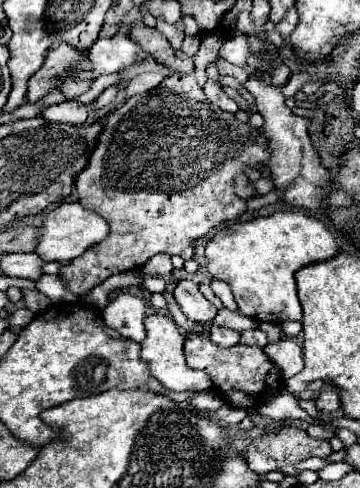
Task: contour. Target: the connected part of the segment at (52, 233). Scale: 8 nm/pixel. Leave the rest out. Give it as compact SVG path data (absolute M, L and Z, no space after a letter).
M72 202L72 204L60 204L56 210L48 212L48 216L44 218L42 230L40 230L40 242L36 248L36 254L44 260L44 262L70 262L74 258L78 258L80 254L84 254L86 248L94 246L96 242L104 242L110 234L110 226L108 222L96 214L94 210L84 208L80 202Z

